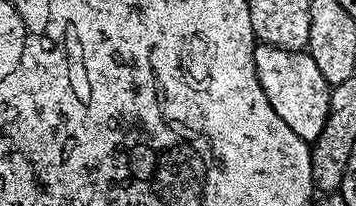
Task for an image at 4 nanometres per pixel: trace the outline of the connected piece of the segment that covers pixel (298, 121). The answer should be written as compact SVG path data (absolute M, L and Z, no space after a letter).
M256 44L253 51L253 67L257 71L257 83L261 83L261 91L265 91L265 99L269 99L269 107L281 115L281 120L302 141L315 141L321 135L321 127L325 127L325 119L329 115L329 99L331 86L325 75L321 75L317 63L313 63L311 54L297 49L282 49L272 45Z

